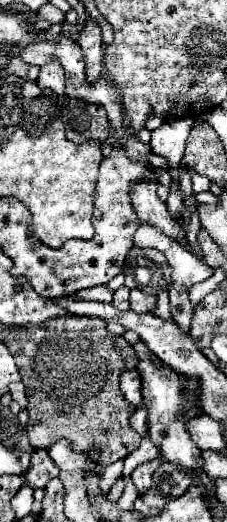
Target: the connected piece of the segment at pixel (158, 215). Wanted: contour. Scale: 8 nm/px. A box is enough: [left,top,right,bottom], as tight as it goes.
[131,182,193,250]

